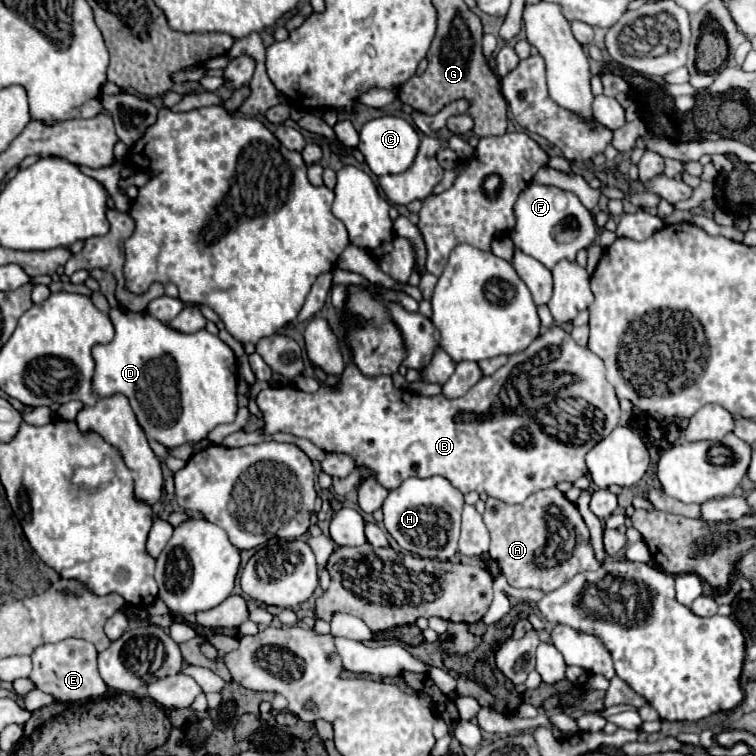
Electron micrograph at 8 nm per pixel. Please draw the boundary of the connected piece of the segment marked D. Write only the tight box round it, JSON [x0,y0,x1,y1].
[91,306,239,450]

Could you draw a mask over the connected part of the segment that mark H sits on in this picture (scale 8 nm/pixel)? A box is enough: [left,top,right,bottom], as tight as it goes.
[385,476,463,560]

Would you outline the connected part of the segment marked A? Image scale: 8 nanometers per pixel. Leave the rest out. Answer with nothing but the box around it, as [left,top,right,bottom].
[483,488,601,592]

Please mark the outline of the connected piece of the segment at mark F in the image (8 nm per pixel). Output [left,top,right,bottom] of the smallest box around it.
[511,182,597,268]

